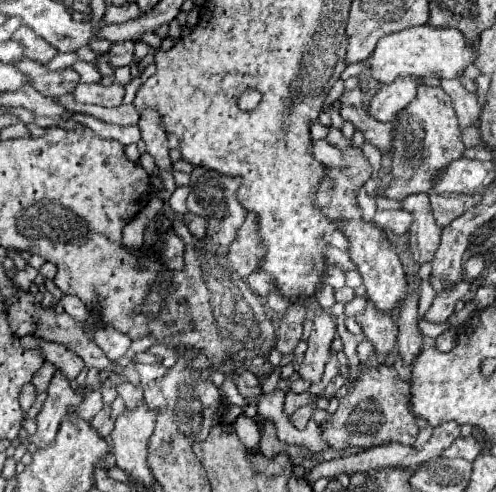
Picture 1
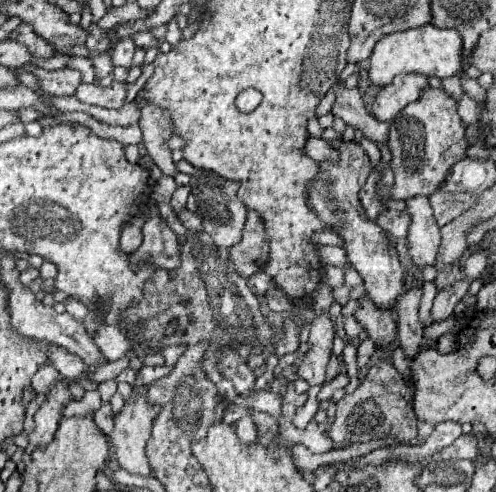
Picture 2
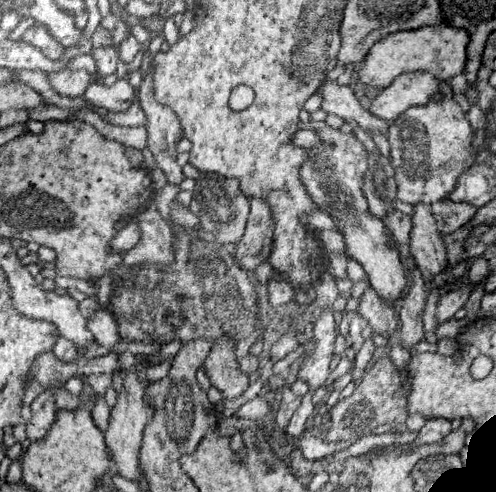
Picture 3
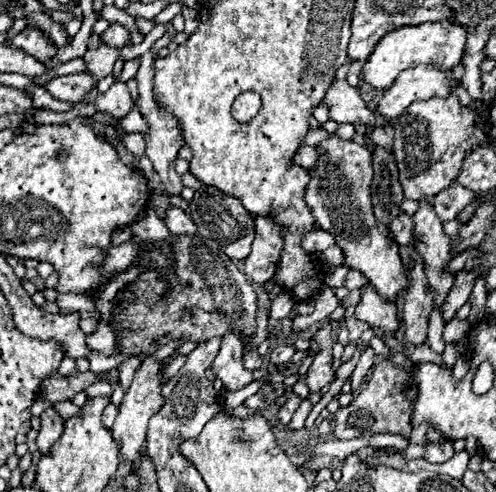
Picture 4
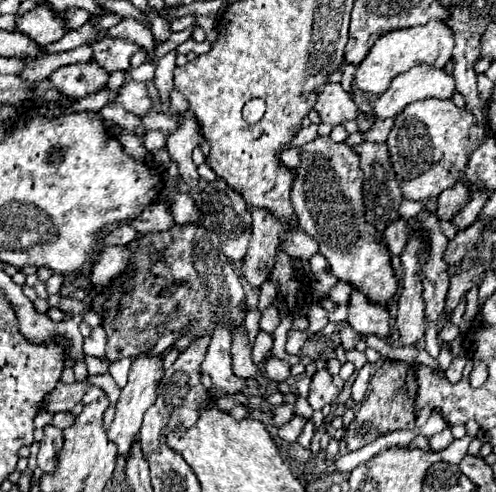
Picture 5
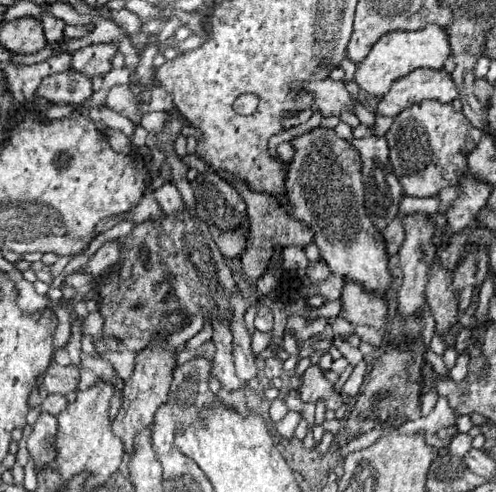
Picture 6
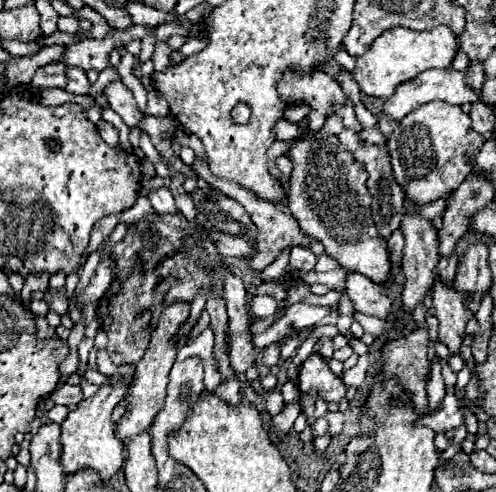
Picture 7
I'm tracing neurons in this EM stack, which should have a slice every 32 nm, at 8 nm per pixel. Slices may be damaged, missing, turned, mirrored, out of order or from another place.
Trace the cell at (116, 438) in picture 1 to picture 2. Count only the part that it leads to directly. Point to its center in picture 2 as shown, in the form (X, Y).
(133, 426)

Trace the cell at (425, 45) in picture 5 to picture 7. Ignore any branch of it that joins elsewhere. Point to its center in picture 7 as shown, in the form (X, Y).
(401, 55)

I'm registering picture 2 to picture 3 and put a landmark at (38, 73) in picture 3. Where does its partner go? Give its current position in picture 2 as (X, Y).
(27, 72)

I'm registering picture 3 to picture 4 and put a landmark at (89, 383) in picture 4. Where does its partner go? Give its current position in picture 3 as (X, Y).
(83, 371)

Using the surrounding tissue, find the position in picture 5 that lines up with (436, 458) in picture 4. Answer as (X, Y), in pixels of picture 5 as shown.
(437, 446)

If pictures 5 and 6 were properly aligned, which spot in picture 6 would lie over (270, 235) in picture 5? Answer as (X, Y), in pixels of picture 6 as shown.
(265, 224)

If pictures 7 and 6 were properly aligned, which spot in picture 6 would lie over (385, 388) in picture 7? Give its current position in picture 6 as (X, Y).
(380, 395)

